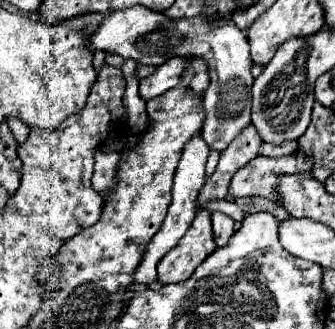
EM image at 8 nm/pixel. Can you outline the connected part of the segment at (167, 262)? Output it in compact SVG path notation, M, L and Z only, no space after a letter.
M200 209L174 249L170 249L158 263L158 283L178 283L188 279L194 269L216 249L212 237L210 211Z

